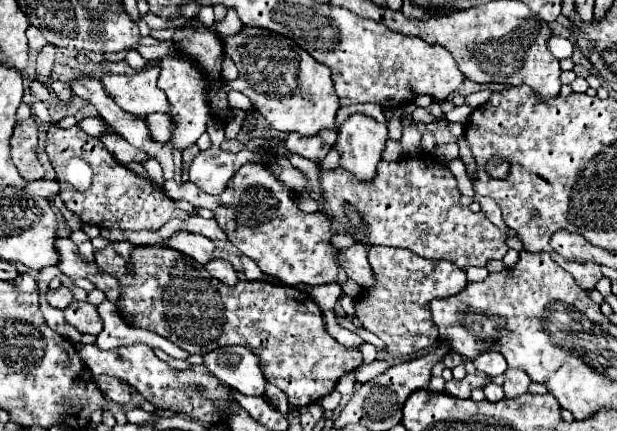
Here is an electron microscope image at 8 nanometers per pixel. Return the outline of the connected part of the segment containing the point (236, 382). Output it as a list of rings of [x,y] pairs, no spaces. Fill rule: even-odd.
[[[221,347],[207,353],[203,363],[223,383],[229,383],[229,387],[243,395],[261,397],[265,391],[265,377],[257,357],[247,347]]]

